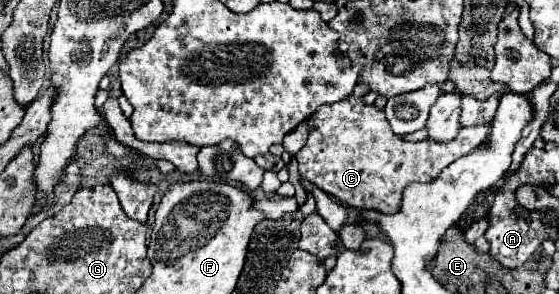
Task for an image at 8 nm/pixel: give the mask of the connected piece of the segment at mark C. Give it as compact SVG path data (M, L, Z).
M347 97L339 103L319 107L307 121L309 139L297 151L299 175L321 191L337 197L343 205L373 209L379 213L397 213L401 209L403 189L409 183L429 183L459 157L469 155L489 135L491 123L483 127L463 127L453 141L441 143L423 139L417 143L393 135L387 119L375 105L365 105L363 97Z

